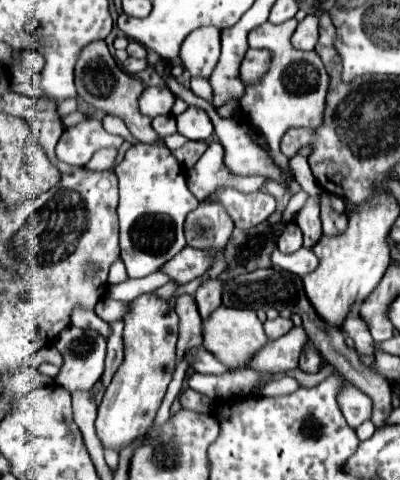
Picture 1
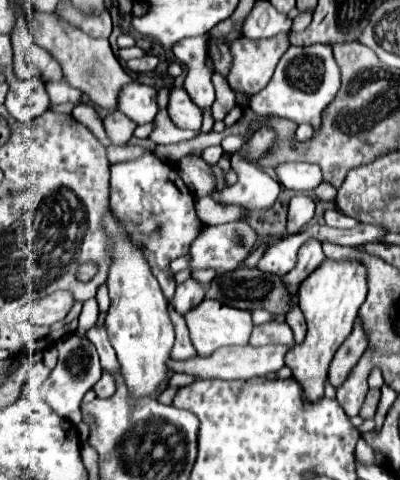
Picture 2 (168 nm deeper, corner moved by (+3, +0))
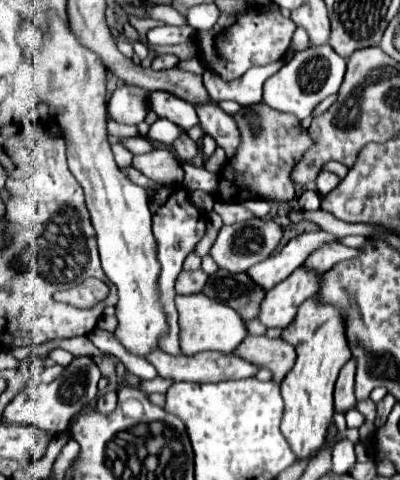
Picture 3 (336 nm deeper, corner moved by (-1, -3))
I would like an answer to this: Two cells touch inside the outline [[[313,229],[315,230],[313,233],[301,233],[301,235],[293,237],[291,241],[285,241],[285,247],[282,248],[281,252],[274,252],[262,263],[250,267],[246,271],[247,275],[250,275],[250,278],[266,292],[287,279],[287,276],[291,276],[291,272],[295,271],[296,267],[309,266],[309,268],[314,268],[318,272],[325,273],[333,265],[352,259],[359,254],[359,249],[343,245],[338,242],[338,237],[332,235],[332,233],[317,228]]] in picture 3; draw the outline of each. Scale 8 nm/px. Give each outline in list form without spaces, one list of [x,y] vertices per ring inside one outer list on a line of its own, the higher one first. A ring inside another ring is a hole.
[[[313,228],[313,233],[301,233],[291,241],[285,241],[281,252],[274,252],[262,263],[257,263],[246,271],[259,287],[270,291],[272,287],[291,276],[296,267],[303,266],[308,256],[324,244],[338,242],[338,237],[327,231]]]
[[[329,242],[318,248],[307,257],[303,266],[309,266],[314,268],[318,272],[325,273],[328,269],[331,269],[333,265],[341,263],[341,261],[347,261],[359,254],[360,250],[343,245],[340,242]]]

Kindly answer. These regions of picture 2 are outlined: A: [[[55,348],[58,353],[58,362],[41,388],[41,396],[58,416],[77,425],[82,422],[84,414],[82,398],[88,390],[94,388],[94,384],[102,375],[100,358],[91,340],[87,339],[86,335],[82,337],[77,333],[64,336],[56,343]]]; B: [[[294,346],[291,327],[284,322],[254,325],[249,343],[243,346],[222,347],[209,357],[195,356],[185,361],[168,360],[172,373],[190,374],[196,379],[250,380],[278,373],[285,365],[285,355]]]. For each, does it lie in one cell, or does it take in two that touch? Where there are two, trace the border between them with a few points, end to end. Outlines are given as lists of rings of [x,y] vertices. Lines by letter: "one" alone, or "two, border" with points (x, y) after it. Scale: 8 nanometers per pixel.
A: one
B: two, border (248, 344), (285, 343), (290, 346)

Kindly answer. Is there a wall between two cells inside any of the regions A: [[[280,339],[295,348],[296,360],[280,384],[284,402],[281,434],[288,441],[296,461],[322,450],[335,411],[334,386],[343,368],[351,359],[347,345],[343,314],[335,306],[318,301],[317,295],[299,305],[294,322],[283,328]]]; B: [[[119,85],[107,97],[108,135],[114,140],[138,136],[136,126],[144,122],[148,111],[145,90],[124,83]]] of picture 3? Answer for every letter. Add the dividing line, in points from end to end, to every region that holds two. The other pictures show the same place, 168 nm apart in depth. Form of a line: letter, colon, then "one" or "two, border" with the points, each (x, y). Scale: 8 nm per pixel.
A: one
B: two, border (110, 118), (123, 123), (135, 126)

